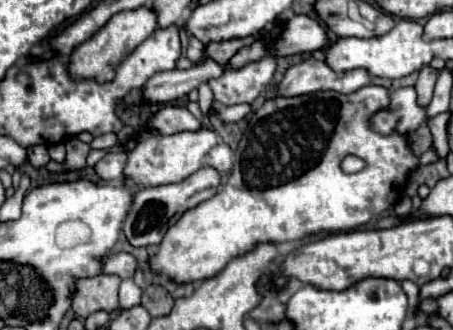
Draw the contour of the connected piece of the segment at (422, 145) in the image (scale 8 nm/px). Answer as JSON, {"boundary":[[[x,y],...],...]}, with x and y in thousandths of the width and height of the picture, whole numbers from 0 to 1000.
{"boundary":[[[938,364],[938,376],[929,376],[929,388],[912,406],[912,412],[903,412],[907,418],[907,448],[912,448],[912,461],[921,467],[921,473],[929,473],[934,461],[943,461],[947,448],[951,448],[951,400],[947,400],[947,388],[943,388],[943,364]]]}

